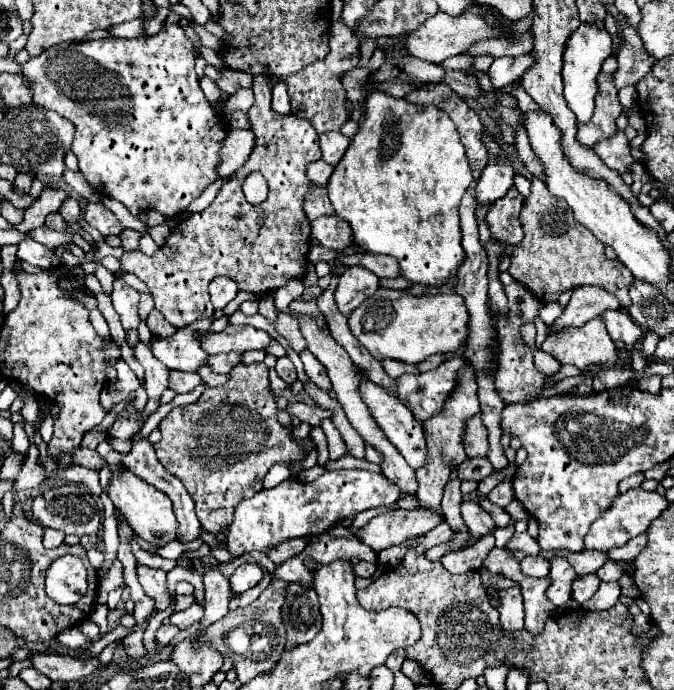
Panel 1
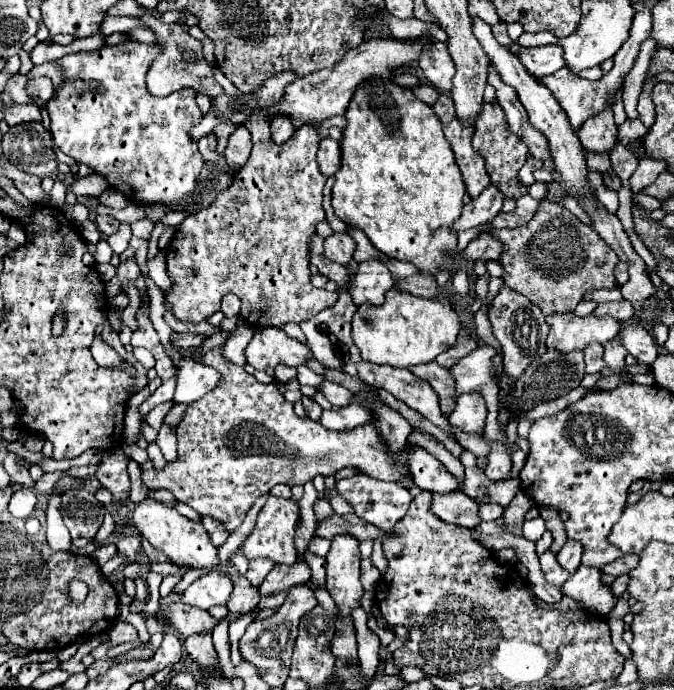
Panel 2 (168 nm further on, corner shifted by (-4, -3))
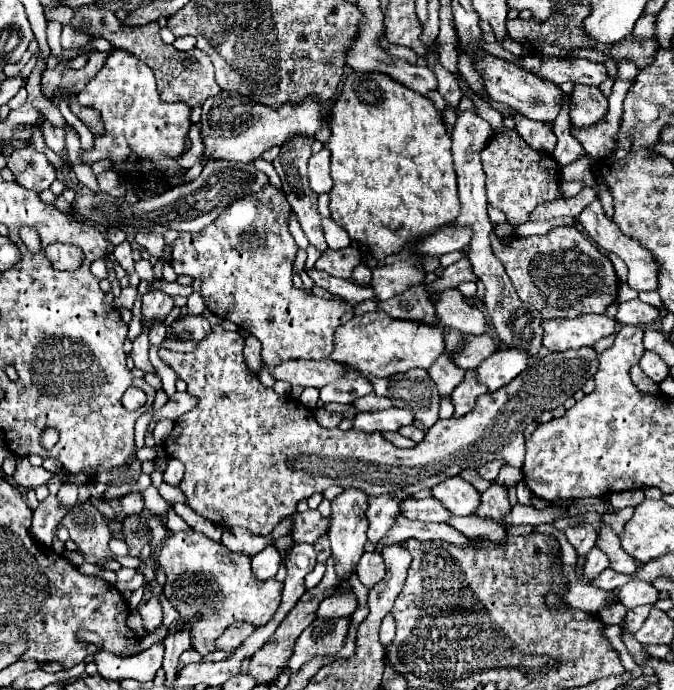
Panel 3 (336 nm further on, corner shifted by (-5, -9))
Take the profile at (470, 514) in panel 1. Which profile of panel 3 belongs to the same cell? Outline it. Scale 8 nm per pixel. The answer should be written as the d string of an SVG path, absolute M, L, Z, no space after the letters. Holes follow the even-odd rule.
M408 498L402 500L402 516L408 520L422 520L422 522L446 522L450 518L450 512L434 498Z

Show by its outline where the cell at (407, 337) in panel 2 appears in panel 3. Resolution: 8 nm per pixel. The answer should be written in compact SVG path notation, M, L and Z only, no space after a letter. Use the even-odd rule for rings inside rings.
M366 312L364 316L354 316L346 324L338 326L338 332L334 332L334 352L330 358L338 364L346 364L354 370L358 370L362 376L370 378L386 378L396 372L406 372L410 368L430 368L430 364L444 352L444 338L440 326L426 326L420 322L408 322L408 320L394 320L386 312Z

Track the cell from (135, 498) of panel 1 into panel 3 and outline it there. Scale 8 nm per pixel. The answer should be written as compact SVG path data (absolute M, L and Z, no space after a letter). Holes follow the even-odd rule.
M170 532L168 540L164 540L162 550L160 550L160 568L166 574L166 584L164 584L164 596L170 600L172 608L180 614L184 622L190 622L194 616L198 616L196 622L190 626L190 640L192 648L200 652L202 656L210 654L216 650L216 640L222 636L226 628L238 622L248 622L248 624L266 624L274 612L278 610L278 604L282 600L282 584L278 580L254 580L254 574L250 570L250 556L244 552L232 552L224 544L218 544L210 538L206 538L200 532Z

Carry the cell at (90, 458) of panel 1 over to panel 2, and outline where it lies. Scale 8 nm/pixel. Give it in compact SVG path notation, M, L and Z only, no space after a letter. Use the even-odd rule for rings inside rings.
M113 450L103 454L99 468L95 472L95 478L113 492L117 500L125 500L129 496L131 484L129 484L129 474L127 474L127 456L123 450Z

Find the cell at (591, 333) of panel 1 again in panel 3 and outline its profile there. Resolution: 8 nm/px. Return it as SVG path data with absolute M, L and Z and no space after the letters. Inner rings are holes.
M584 314L572 320L556 318L556 320L542 320L544 336L542 344L550 352L564 352L570 348L592 346L596 340L610 336L616 328L616 320L604 314Z

